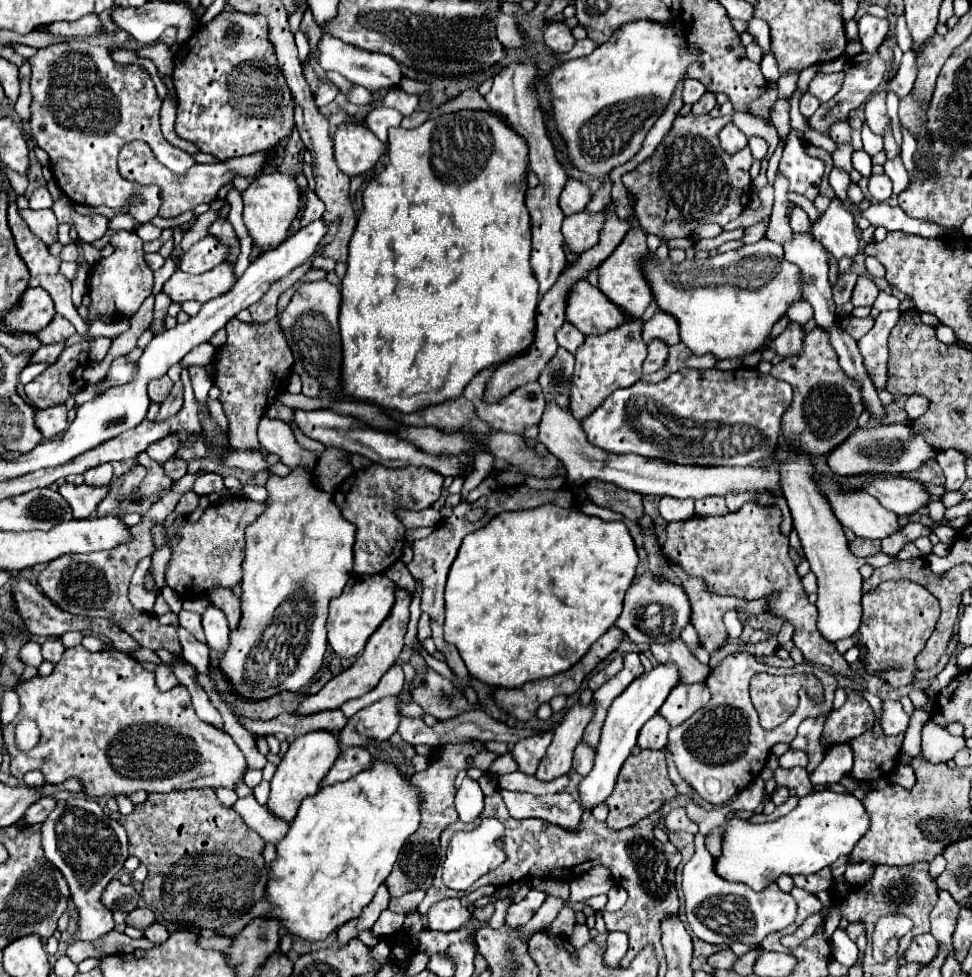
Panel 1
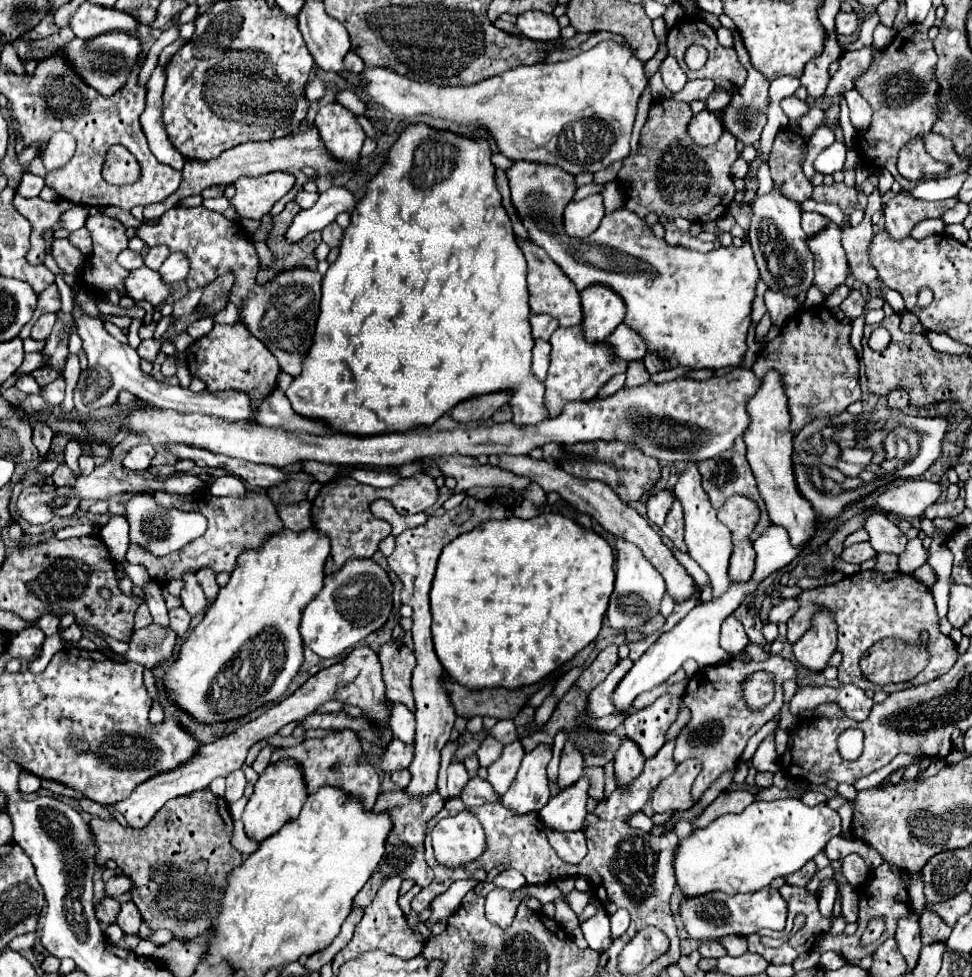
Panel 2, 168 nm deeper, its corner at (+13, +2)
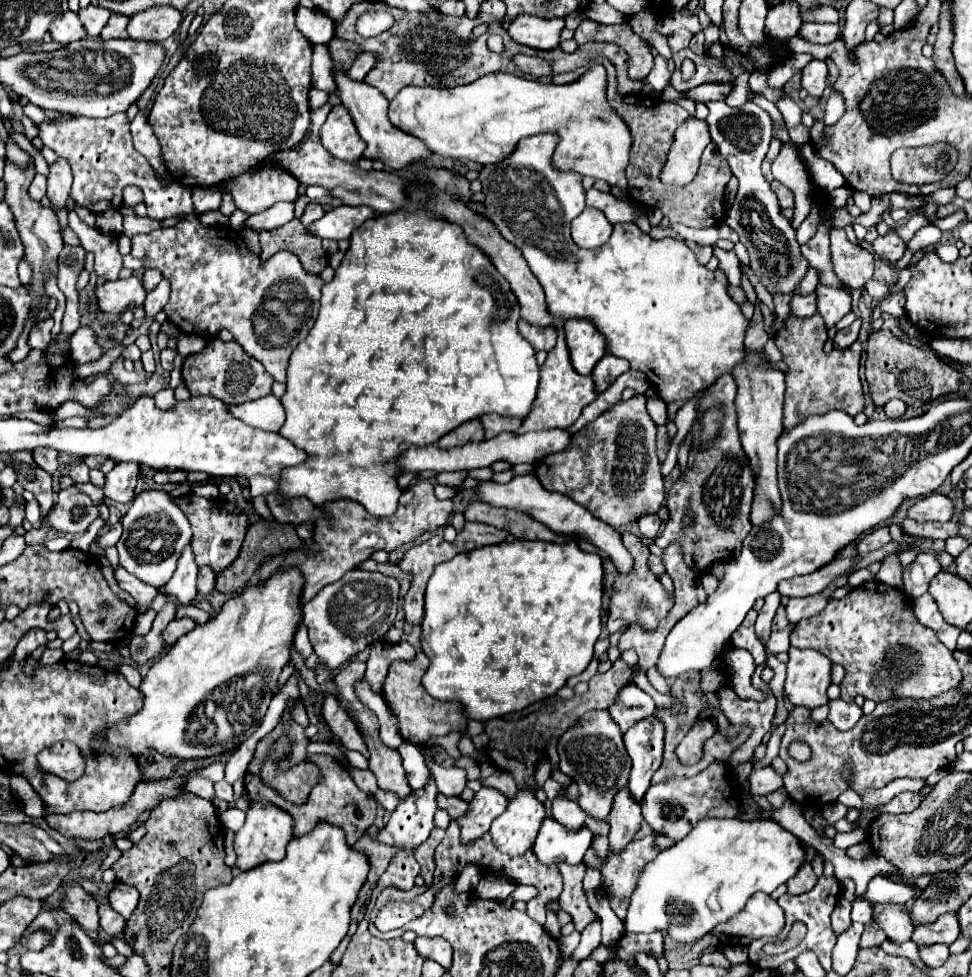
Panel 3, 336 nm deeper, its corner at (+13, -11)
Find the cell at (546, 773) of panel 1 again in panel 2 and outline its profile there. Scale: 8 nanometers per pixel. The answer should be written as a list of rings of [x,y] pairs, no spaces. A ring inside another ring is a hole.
[[[538,745],[534,751],[526,753],[518,775],[510,789],[502,795],[502,805],[520,815],[540,811],[544,803],[550,799],[546,765],[552,757],[552,749],[546,745]]]

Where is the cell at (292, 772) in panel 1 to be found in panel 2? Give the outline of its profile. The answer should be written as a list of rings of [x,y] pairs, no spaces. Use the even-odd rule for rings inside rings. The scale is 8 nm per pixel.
[[[278,761],[274,765],[268,765],[266,771],[260,775],[260,779],[254,785],[254,793],[246,803],[246,809],[242,813],[242,823],[244,823],[244,831],[250,839],[254,841],[264,841],[268,837],[272,837],[274,833],[278,833],[288,821],[294,821],[306,801],[308,793],[302,781],[302,771],[300,765],[296,765],[296,761]]]

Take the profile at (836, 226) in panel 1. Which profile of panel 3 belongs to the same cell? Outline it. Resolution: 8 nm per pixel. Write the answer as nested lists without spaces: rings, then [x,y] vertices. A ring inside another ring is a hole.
[[[818,284],[816,286],[816,300],[818,300],[818,314],[824,318],[826,328],[836,326],[836,322],[850,312],[852,298],[846,288]]]

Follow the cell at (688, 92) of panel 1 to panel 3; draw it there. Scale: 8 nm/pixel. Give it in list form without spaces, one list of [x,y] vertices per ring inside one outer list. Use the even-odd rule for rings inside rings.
[[[656,56],[654,68],[652,68],[652,72],[646,76],[646,80],[648,80],[658,92],[662,92],[662,90],[668,88],[668,84],[670,84],[670,70],[668,70],[666,60],[664,60],[662,56]]]

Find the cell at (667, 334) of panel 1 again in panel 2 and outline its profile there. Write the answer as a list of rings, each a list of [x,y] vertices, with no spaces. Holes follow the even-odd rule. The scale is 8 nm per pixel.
[[[624,323],[616,327],[616,331],[604,341],[606,345],[612,345],[612,351],[622,361],[640,361],[646,357],[646,343],[640,339],[638,333],[634,333]]]

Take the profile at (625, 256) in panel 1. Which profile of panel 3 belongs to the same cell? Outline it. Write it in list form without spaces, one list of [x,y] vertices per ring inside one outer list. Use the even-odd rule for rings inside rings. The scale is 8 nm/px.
[[[576,318],[566,320],[564,332],[568,338],[574,370],[580,374],[590,374],[598,360],[606,354],[606,340],[602,332],[590,320]]]

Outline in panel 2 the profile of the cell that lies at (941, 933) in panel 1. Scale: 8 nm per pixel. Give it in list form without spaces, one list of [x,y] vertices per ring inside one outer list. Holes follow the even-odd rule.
[[[922,913],[920,915],[920,929],[922,929],[922,943],[924,945],[932,945],[936,941],[946,943],[946,939],[950,937],[950,927],[936,917],[934,913]]]

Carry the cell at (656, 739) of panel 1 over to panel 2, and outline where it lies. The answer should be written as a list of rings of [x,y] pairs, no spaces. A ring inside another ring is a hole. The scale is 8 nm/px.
[[[624,737],[624,743],[620,745],[614,761],[614,777],[616,777],[618,791],[628,787],[630,781],[634,781],[642,773],[642,765],[644,765],[644,757],[638,745]]]

